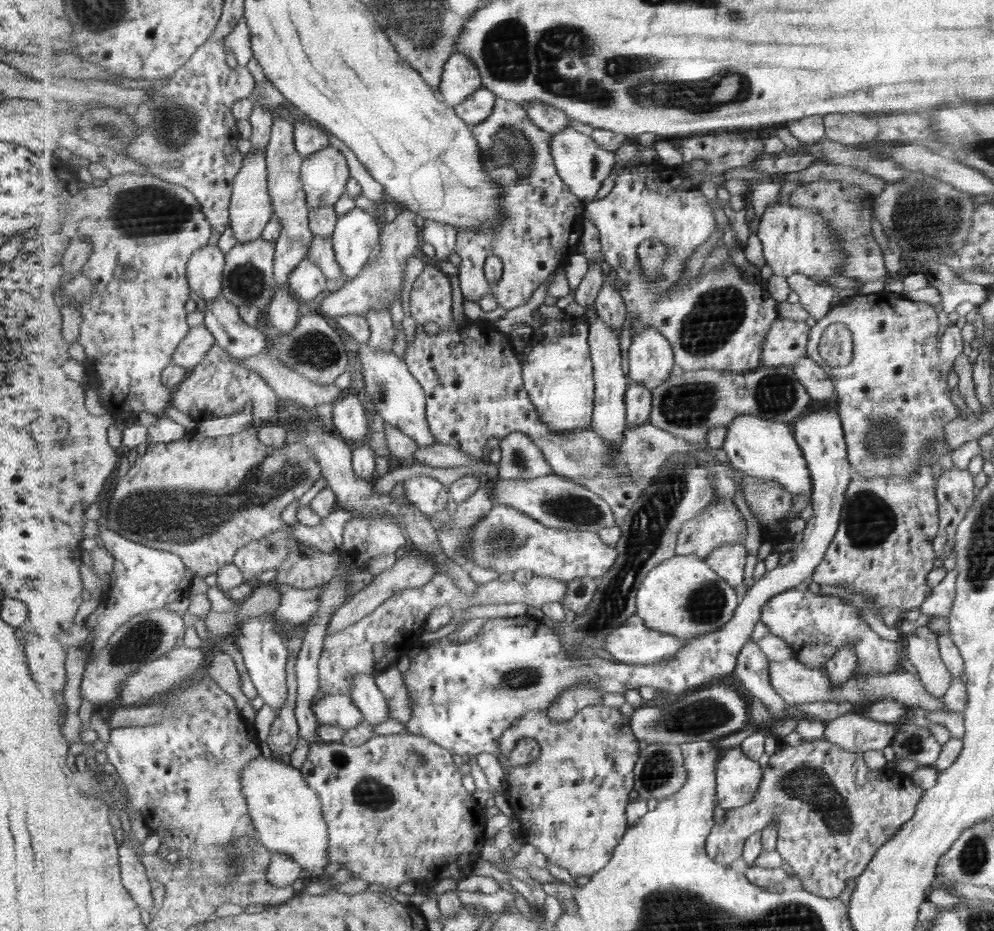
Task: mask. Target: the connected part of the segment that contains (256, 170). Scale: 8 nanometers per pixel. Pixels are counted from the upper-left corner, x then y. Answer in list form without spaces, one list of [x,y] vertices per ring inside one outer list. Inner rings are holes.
[[[248,149],[244,167],[240,170],[234,182],[230,222],[233,238],[237,240],[237,244],[245,244],[262,238],[265,227],[276,218],[272,198],[269,194],[266,149]]]

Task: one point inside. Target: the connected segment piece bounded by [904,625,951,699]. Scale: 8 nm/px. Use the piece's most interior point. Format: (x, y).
(922, 651)

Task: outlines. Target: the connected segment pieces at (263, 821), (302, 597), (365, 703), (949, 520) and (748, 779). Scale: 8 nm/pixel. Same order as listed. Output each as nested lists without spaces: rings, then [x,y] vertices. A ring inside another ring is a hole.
[[[266,753],[243,770],[243,794],[249,805],[257,836],[272,853],[285,854],[304,868],[304,876],[324,880],[323,868],[331,863],[329,827],[322,800],[305,781],[302,769]]]
[[[289,585],[279,586],[282,592],[281,604],[274,611],[274,618],[278,623],[294,627],[307,624],[316,616],[321,604],[322,586],[298,589]]]
[[[367,673],[357,675],[349,695],[362,712],[364,721],[369,722],[371,726],[383,724],[389,720],[391,709],[373,675]]]
[[[945,469],[937,478],[936,495],[939,502],[939,529],[932,540],[937,558],[945,559],[952,552],[957,525],[974,499],[973,476],[967,470]]]
[[[740,746],[722,752],[717,767],[717,797],[725,810],[753,802],[763,781],[761,764],[753,761]]]

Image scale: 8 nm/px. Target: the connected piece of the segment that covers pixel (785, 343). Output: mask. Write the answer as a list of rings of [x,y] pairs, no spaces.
[[[777,318],[766,334],[762,366],[783,367],[809,359],[808,342],[812,327],[805,321]]]

